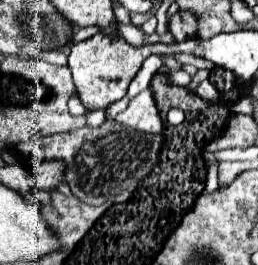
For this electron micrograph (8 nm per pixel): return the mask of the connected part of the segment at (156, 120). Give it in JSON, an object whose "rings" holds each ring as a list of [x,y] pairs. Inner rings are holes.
{"rings":[[[144,90],[132,98],[128,108],[116,116],[116,122],[146,134],[162,134],[162,120],[158,116],[158,108],[154,106],[150,90]]]}

